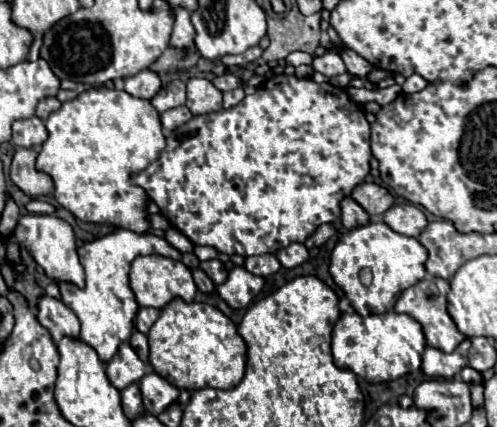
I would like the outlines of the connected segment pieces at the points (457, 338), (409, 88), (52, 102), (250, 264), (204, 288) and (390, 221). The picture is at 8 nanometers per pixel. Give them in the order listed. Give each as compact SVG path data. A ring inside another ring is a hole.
M439 277L423 279L423 281L415 283L413 287L405 289L401 293L401 297L395 303L395 311L411 315L415 321L421 323L425 339L427 339L427 345L433 345L433 347L437 347L437 349L441 349L445 353L451 353L465 339L465 335L459 333L457 325L453 323L451 315L447 313L447 293L449 293L449 281L439 279Z
M411 75L405 79L405 83L401 87L405 93L417 93L417 91L423 91L427 85L429 85L429 81L425 81L421 75Z
M47 97L39 102L35 114L42 120L46 120L50 113L58 110L61 103L56 97Z
M257 255L257 257L247 257L245 259L245 269L251 273L257 273L259 277L269 277L279 271L279 261L275 255Z
M195 269L195 271L193 271L193 279L195 279L195 285L197 285L197 289L199 289L201 293L205 293L205 295L207 295L207 293L215 293L215 289L217 289L215 283L213 283L201 269Z
M401 203L401 205L393 205L385 215L385 223L407 237L419 237L419 233L425 229L427 225L427 217L421 209L417 209L411 203Z

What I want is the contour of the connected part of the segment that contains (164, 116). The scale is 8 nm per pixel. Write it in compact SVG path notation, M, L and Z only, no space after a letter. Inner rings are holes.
M184 105L180 107L173 107L173 109L169 109L169 111L165 111L165 113L161 113L161 125L165 127L165 129L177 129L179 125L183 125L185 121L189 121L193 115L191 115L191 111Z

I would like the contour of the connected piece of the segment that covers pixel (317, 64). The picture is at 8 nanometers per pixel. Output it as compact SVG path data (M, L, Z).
M325 51L323 55L313 55L313 63L311 65L313 65L315 71L323 73L329 79L347 71L343 59L337 53L333 53L333 51Z

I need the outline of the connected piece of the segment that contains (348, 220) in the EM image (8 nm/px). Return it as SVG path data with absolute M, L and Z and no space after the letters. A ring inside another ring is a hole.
M345 197L341 201L341 221L343 221L345 229L355 229L355 227L369 223L369 215L361 209L361 205L357 201L353 201L351 197Z

